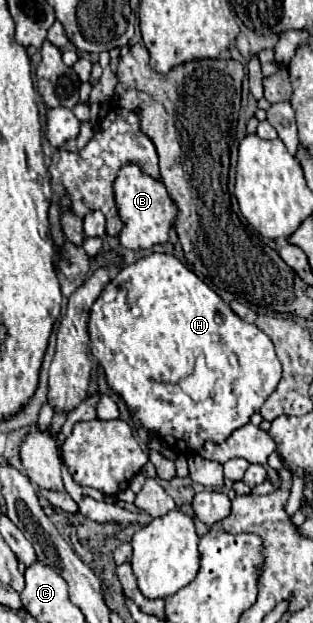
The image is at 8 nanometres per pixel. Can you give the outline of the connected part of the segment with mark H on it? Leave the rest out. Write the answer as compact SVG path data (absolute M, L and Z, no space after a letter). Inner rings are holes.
M153 253L123 267L117 277L105 285L103 293L91 307L89 337L91 353L105 369L109 387L123 397L141 425L165 441L165 447L177 455L187 453L187 449L203 447L209 439L215 443L225 441L235 429L249 423L249 417L261 409L281 379L281 363L271 339L255 325L239 319L231 307L193 271L173 255L165 253ZM105 291L115 291L115 297L111 299ZM199 355L205 355L207 365L221 373L205 401L191 399L181 387L181 381L193 373L195 359Z

